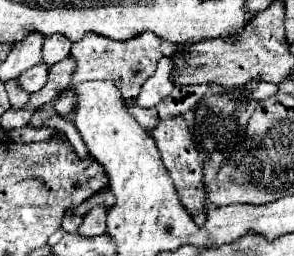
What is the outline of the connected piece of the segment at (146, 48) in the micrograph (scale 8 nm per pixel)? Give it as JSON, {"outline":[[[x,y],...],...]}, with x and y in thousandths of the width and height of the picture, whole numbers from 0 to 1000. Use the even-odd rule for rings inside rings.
{"outline":[[[507,121],[473,137],[473,152],[439,160],[378,160],[344,137],[289,137],[276,160],[262,160],[241,184],[241,223],[262,238],[262,285],[248,293],[241,332],[207,363],[207,379],[187,395],[187,426],[201,449],[235,449],[235,434],[255,418],[255,355],[248,332],[276,316],[310,309],[378,309],[405,355],[418,363],[418,387],[446,402],[446,387],[466,371],[473,340],[507,309],[507,293],[527,277],[534,238],[561,215],[561,168],[534,137],[514,137]]]}

